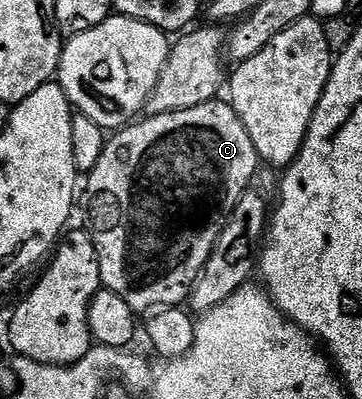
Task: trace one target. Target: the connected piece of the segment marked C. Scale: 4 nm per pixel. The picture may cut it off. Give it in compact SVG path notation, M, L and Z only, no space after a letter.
M213 101L194 105L194 109L182 109L178 113L162 113L161 115L148 115L139 121L133 121L127 127L117 130L116 135L105 142L102 157L98 157L98 165L87 172L88 192L83 192L84 211L88 214L86 230L91 235L94 245L98 249L98 269L100 270L101 284L107 290L118 293L126 305L130 305L137 313L148 313L153 309L181 306L191 296L192 287L196 278L202 273L206 261L212 256L214 245L218 241L221 231L228 223L228 218L234 213L238 201L244 192L253 186L252 178L256 175L256 167L261 166L260 154L254 149L254 141L250 141L250 133L246 133L246 125L234 113L231 102Z

